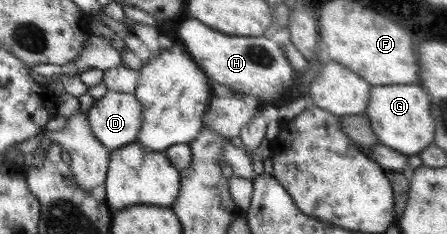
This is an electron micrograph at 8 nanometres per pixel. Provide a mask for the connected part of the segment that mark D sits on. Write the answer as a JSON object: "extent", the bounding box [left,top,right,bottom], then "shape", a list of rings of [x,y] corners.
{"extent":[86,89,142,150],"shape":[[[107,89],[86,112],[93,136],[108,150],[131,144],[142,125],[142,106],[133,93]]]}

